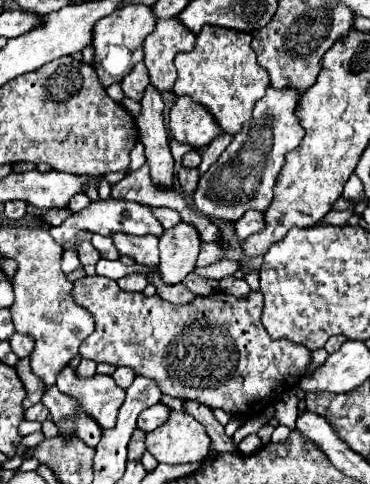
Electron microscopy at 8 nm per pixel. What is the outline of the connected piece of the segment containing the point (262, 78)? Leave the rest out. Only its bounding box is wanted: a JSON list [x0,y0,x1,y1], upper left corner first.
[172,27,270,135]

